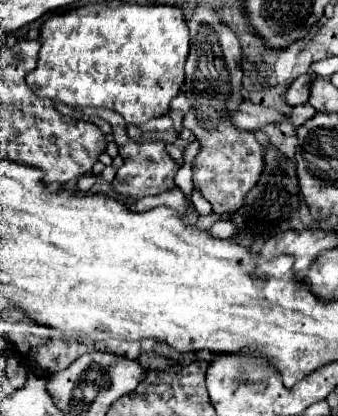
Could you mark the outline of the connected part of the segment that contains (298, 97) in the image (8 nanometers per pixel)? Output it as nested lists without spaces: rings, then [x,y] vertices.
[[[307,73],[307,75],[301,75],[299,79],[295,79],[291,83],[291,87],[285,91],[285,99],[291,107],[295,105],[301,105],[309,99],[309,87],[311,87],[311,81],[313,81],[313,73]]]

